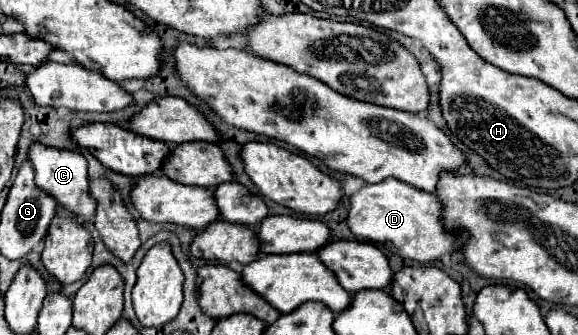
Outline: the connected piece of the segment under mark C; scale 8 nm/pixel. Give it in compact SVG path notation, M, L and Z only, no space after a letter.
M32 144L28 154L34 170L36 170L36 186L56 198L56 202L70 212L76 218L90 220L96 212L96 200L88 194L88 170L86 170L86 158L76 152L64 152L64 150L52 150L42 144Z

